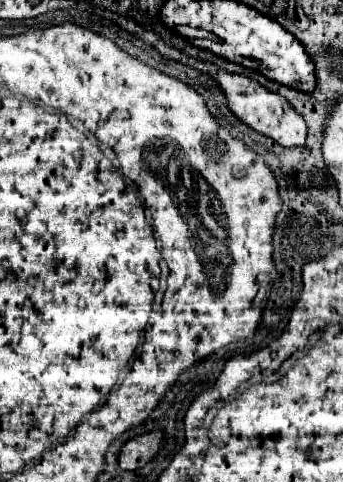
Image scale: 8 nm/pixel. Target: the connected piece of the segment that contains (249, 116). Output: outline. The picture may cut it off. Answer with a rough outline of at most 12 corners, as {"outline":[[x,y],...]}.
{"outline":[[200,63],[234,115],[282,147],[308,127],[282,95],[246,75]]}

